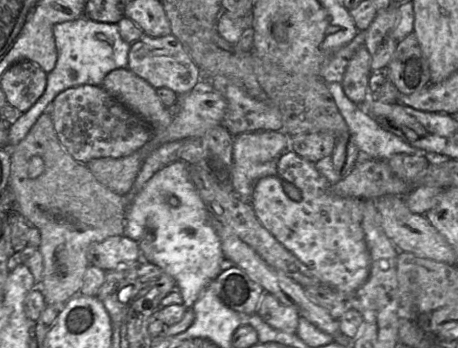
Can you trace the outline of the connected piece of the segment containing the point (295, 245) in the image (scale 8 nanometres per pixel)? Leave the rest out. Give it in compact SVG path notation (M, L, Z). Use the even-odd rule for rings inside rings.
M291 149L286 150L278 160L276 173L256 183L249 203L264 228L322 283L343 292L355 292L366 282L370 255L362 228L363 200L336 195L332 185L317 171L314 163ZM285 182L299 189L299 201L287 196Z

